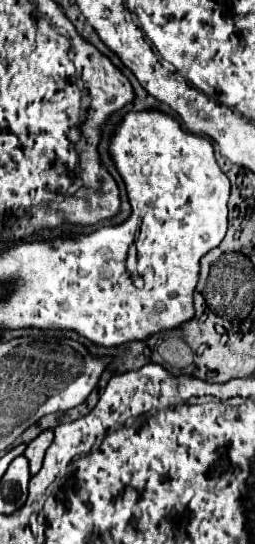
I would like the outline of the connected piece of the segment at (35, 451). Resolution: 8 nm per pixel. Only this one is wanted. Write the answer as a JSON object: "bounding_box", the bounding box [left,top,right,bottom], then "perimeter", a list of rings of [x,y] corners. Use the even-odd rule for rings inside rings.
{"bounding_box":[23,429,53,477],"perimeter":[[[49,429],[49,431],[43,431],[37,439],[33,439],[29,445],[27,445],[27,449],[23,451],[23,455],[27,457],[27,461],[29,461],[29,473],[31,473],[31,477],[41,469],[41,463],[43,463],[43,455],[45,455],[45,451],[47,451],[47,447],[51,445],[51,439],[53,439],[53,431]]]}

